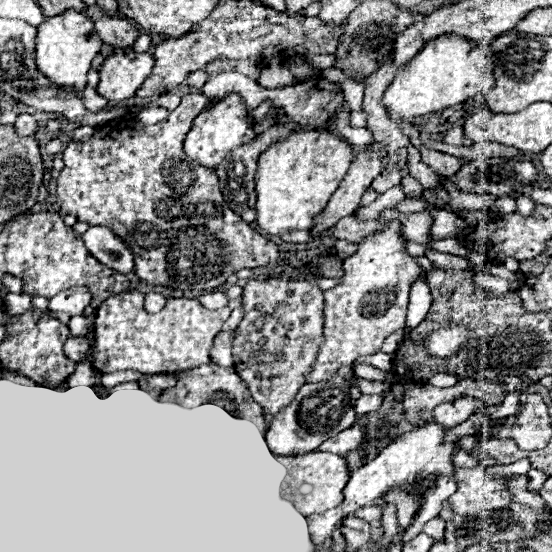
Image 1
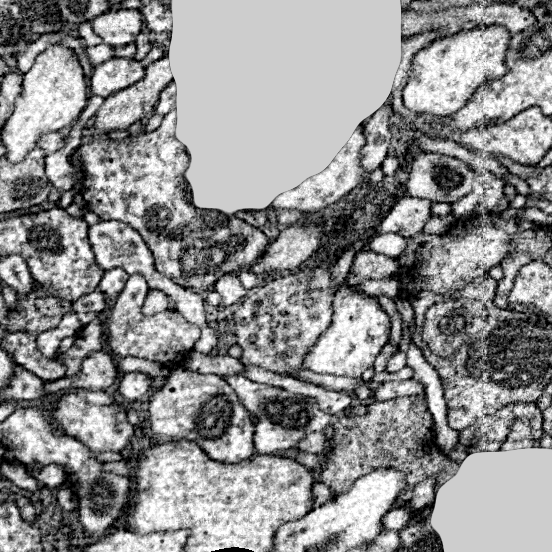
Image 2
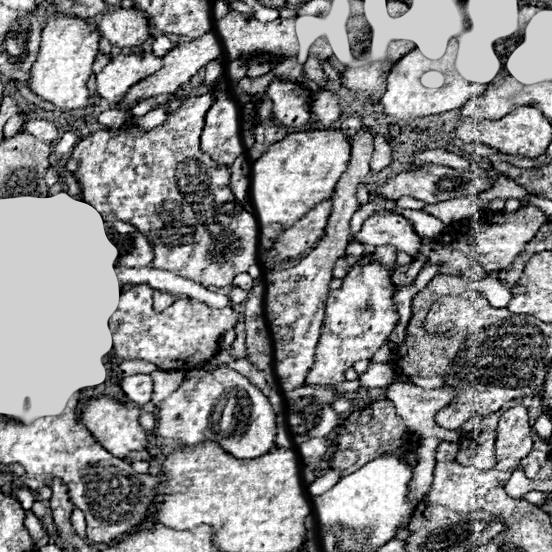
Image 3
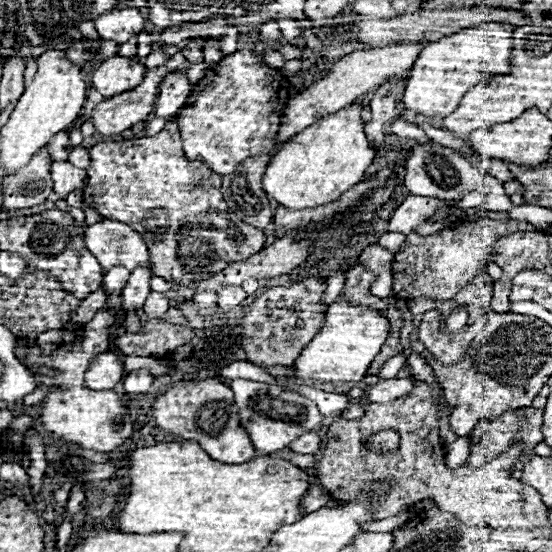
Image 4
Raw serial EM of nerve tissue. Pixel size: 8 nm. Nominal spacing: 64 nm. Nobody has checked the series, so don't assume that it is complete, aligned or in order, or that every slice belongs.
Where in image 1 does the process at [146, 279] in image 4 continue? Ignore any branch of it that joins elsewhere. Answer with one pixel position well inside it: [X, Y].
[180, 338]

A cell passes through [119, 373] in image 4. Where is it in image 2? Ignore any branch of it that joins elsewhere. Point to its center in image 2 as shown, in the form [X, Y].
[99, 371]

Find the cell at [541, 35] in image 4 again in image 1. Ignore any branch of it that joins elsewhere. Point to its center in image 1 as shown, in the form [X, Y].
[529, 69]

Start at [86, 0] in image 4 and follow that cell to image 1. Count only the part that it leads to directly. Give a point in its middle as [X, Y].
[55, 3]

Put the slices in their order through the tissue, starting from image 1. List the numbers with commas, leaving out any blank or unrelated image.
1, 3, 2, 4

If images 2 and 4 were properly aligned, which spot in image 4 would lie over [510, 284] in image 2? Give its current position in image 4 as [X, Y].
[510, 284]

